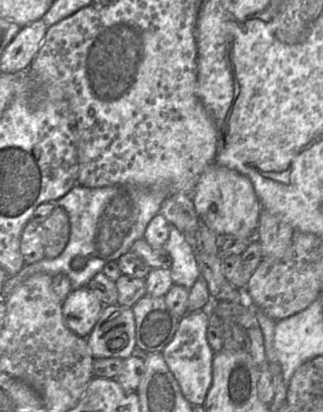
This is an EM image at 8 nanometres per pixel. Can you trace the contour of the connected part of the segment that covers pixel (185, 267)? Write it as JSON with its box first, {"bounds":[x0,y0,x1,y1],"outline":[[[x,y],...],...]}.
{"bounds":[163,225,201,290],"outline":[[[174,225],[169,227],[169,236],[163,248],[172,259],[170,271],[173,284],[190,290],[201,274],[193,249],[184,234]]]}

